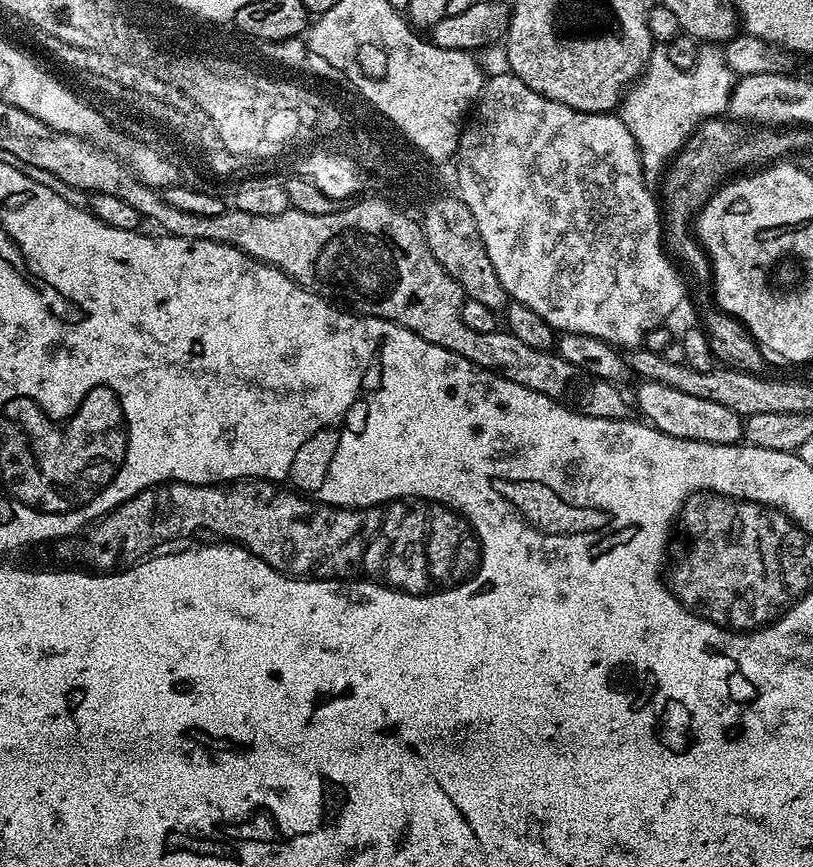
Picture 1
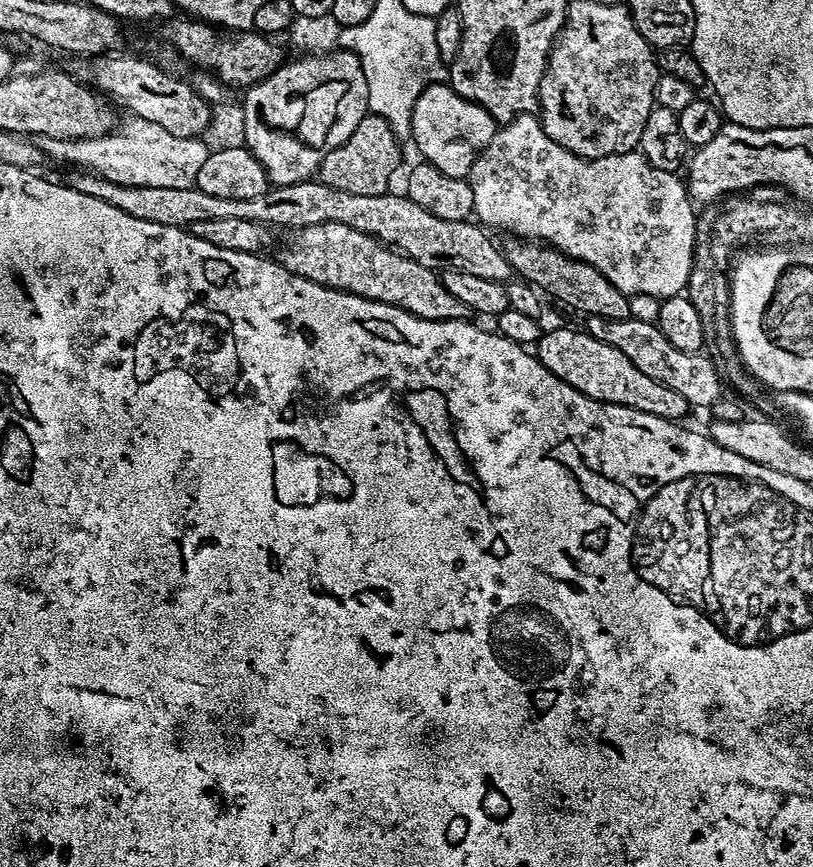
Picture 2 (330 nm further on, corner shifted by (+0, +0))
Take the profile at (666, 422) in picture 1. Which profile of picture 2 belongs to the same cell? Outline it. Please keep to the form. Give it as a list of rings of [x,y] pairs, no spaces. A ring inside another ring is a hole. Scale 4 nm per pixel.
[[[579,327],[576,328],[552,328],[550,330],[548,328],[535,343],[534,355],[542,362],[542,366],[546,366],[546,370],[550,370],[550,374],[574,386],[574,390],[600,401],[601,404],[627,406],[634,410],[642,410],[646,414],[654,414],[658,418],[677,422],[685,419],[683,416],[690,412],[690,406],[686,398],[682,398],[682,394],[677,394],[675,390],[670,390],[670,386],[662,386],[662,382],[654,382],[654,378],[642,374],[642,370],[638,370],[638,366],[634,366],[634,362],[630,362],[630,358],[626,358],[622,350],[614,350],[614,346],[606,346],[606,342],[598,342],[598,338],[594,338]]]

